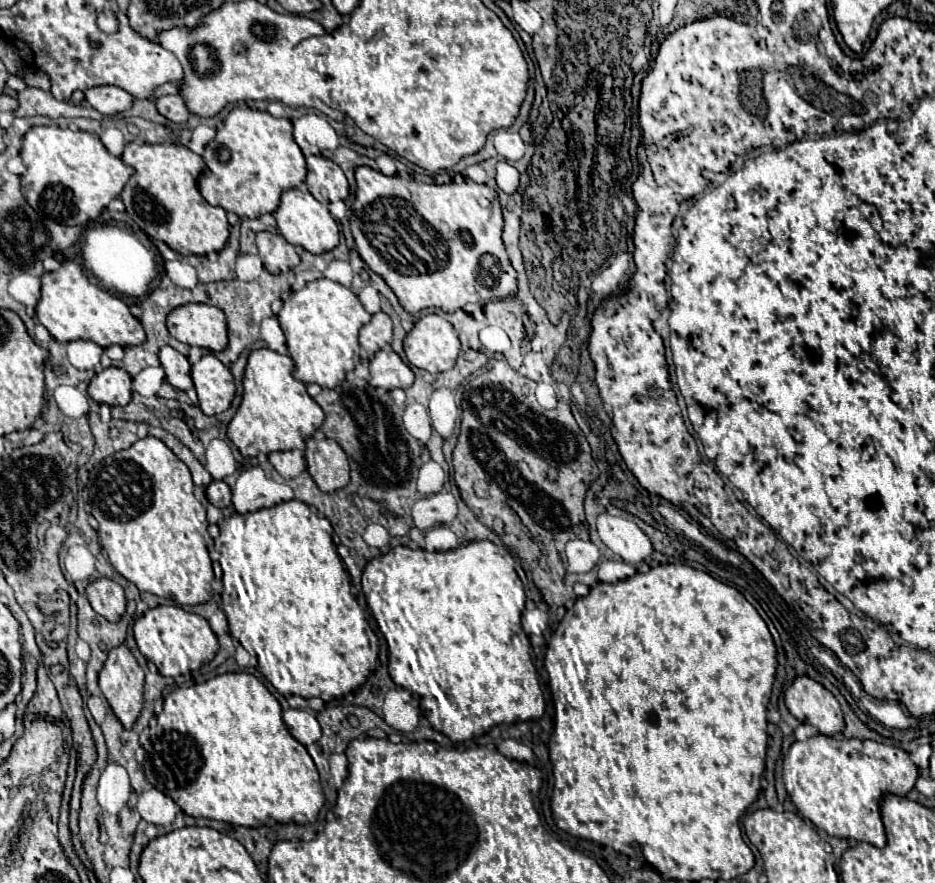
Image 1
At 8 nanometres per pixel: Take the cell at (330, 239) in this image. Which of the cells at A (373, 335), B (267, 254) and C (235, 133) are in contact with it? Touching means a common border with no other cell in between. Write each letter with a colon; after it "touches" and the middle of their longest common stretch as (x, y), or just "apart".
A: apart
B: touches (284, 238)
C: touches (282, 192)

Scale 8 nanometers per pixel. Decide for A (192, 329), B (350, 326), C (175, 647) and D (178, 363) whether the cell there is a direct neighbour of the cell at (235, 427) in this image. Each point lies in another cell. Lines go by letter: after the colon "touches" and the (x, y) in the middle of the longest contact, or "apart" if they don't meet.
A: apart
B: touches (292, 370)
C: apart
D: apart

